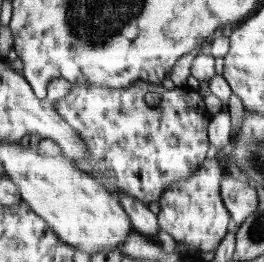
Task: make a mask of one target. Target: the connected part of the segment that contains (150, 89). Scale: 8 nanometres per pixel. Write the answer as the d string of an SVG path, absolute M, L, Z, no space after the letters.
M138 81L125 89L98 85L72 84L70 93L55 103L55 110L86 142L88 155L73 160L86 174L92 174L113 195L128 194L145 203L160 202L164 190L174 181L192 177L204 164L208 152L208 124L213 114L206 110L204 98L187 85L166 90L162 84Z

